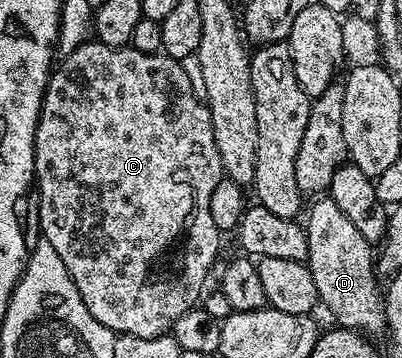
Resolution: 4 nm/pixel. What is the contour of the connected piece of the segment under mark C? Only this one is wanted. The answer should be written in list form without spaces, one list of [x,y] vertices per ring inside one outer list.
[[[87,42],[63,55],[61,60],[51,71],[50,81],[46,84],[46,93],[42,99],[42,109],[34,135],[34,178],[38,198],[38,231],[41,239],[52,242],[52,247],[55,248],[56,254],[60,254],[64,266],[68,266],[68,274],[72,282],[76,282],[80,298],[84,298],[88,314],[92,314],[92,318],[96,318],[100,326],[120,336],[165,336],[173,329],[180,314],[184,314],[201,301],[198,299],[202,296],[202,287],[205,286],[206,279],[210,276],[210,267],[218,256],[220,233],[216,222],[212,222],[208,205],[212,202],[212,190],[216,190],[218,183],[224,179],[224,173],[222,159],[216,150],[210,109],[200,99],[195,81],[193,84],[189,74],[182,69],[185,67],[162,52],[144,54],[129,46],[113,48],[107,44]]]

